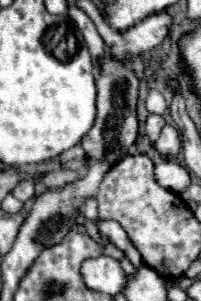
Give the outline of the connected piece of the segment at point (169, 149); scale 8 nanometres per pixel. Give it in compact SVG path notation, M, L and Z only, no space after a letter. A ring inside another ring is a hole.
M164 126L154 148L166 158L176 158L180 152L180 132L174 126Z

